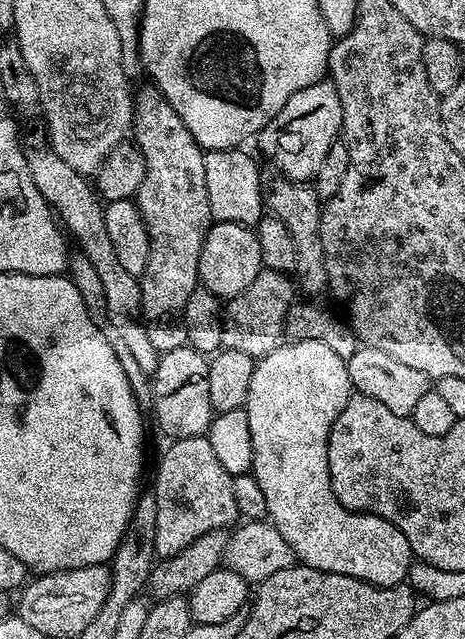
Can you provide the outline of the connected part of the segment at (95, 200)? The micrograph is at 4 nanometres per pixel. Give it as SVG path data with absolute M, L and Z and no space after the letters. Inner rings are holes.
M26 132L21 138L21 149L25 152L27 171L31 171L31 179L39 195L43 195L49 208L67 230L68 236L72 240L73 237L77 240L76 248L85 253L87 259L95 265L107 299L106 311L109 322L119 331L119 336L127 342L127 348L131 350L131 355L139 363L139 367L145 373L153 374L157 369L159 355L151 339L147 339L145 326L138 320L141 315L141 283L138 278L123 271L123 263L119 263L119 255L115 255L111 235L107 235L105 205L96 188L86 174L75 171L75 167L67 167L67 163L63 163L63 159L55 155L53 144L44 132L29 134Z

